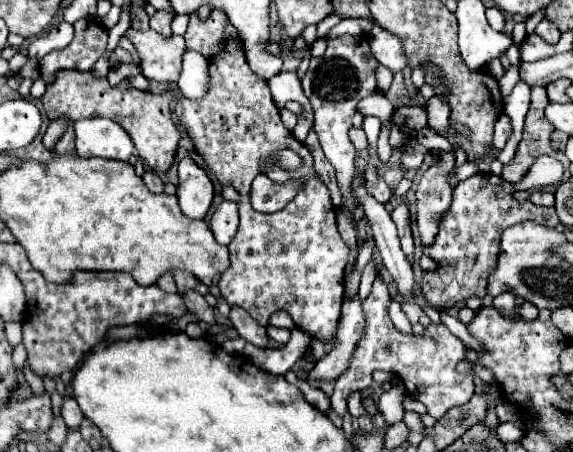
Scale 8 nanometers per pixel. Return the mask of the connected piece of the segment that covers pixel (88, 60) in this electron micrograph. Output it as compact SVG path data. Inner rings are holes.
M82 18L74 24L74 40L64 50L54 50L46 54L40 62L40 74L46 84L54 80L54 74L62 68L70 70L90 70L96 60L104 56L108 32L94 18Z

